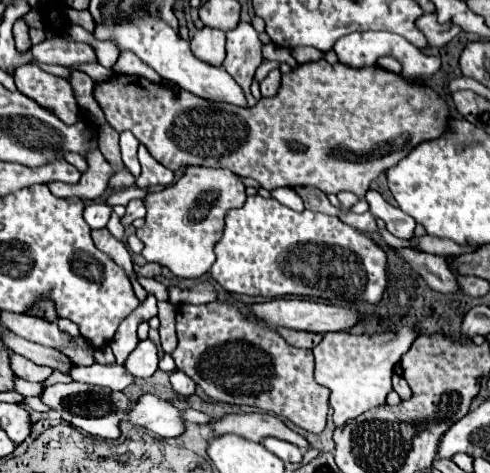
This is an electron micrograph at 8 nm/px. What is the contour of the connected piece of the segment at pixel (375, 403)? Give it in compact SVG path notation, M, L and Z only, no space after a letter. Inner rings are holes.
M402 327L394 331L382 331L376 335L354 335L348 331L326 333L322 341L312 349L316 359L316 381L330 389L330 405L334 409L334 425L342 427L348 419L354 419L370 409L386 405L386 397L392 391L394 365L410 349L418 337L416 327Z

